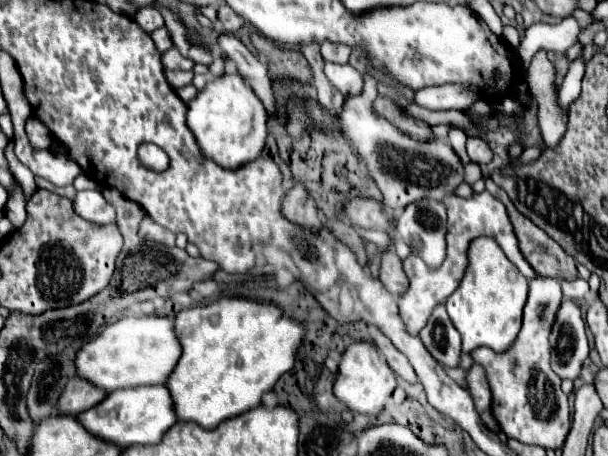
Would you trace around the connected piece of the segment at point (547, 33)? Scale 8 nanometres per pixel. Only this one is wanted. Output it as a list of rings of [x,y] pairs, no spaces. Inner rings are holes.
[[[566,17],[558,25],[536,23],[536,25],[528,27],[524,33],[524,39],[518,47],[518,57],[522,61],[522,67],[528,67],[530,59],[540,49],[566,53],[566,49],[576,43],[580,29],[582,27],[578,25],[578,21],[574,17]]]

